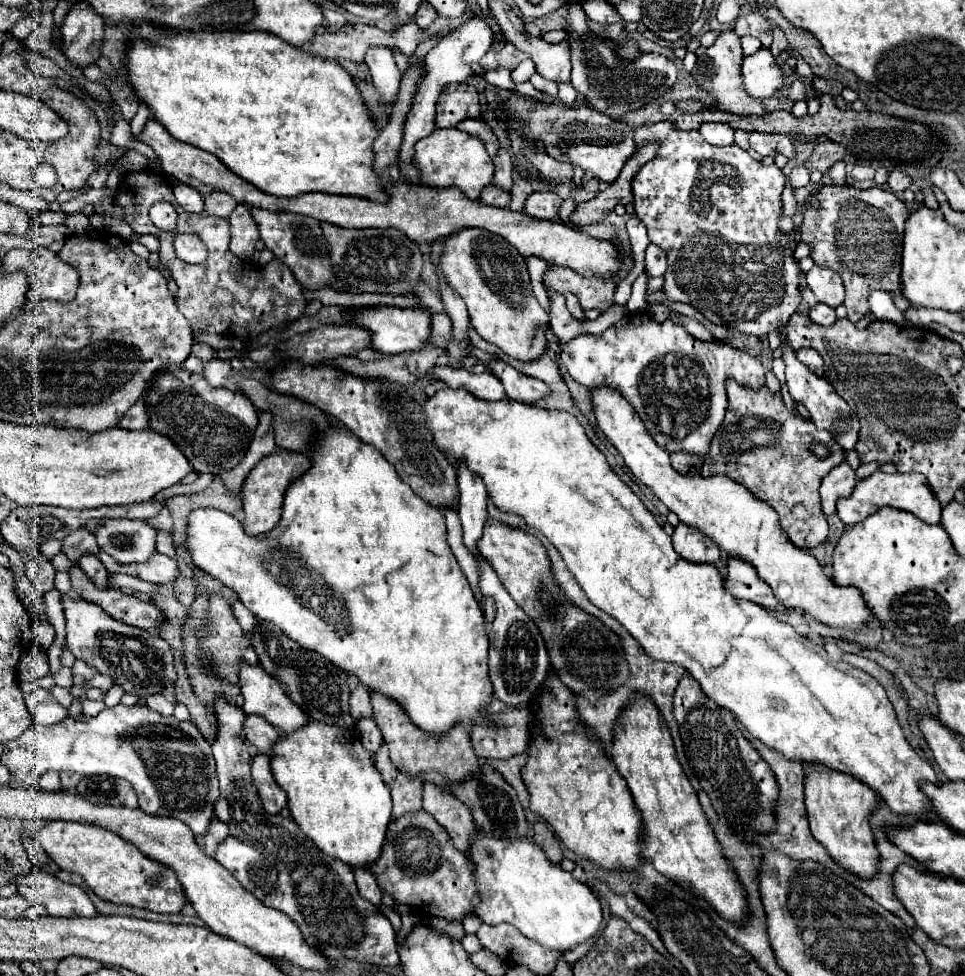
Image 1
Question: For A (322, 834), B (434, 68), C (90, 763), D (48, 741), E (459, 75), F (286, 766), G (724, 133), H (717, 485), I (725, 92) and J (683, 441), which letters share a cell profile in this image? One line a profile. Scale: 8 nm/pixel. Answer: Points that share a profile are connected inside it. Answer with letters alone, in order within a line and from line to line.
A F
B E
C D
G
H
I
J

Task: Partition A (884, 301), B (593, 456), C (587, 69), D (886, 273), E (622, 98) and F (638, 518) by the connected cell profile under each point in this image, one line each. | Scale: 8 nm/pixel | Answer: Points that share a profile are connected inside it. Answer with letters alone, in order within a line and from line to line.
A
B F
C E
D

